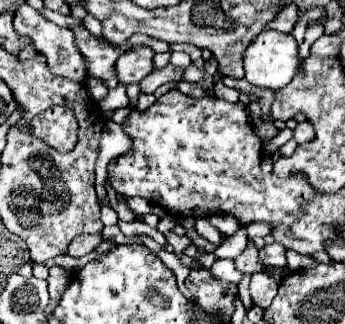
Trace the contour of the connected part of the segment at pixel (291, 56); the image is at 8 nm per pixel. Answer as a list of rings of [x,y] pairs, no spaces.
[[[264,30],[244,50],[244,70],[246,70],[244,78],[250,84],[260,86],[260,88],[278,90],[278,88],[286,86],[294,78],[294,74],[302,72],[300,64],[302,64],[302,60],[298,60],[298,42],[292,38],[292,34]]]

